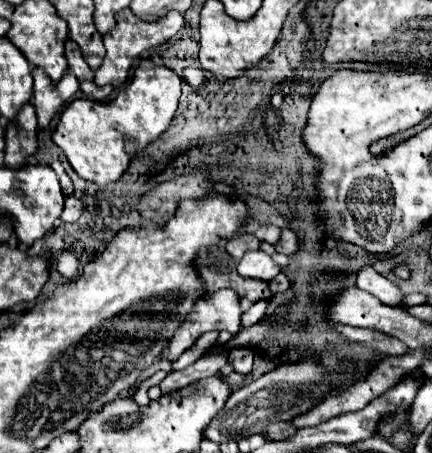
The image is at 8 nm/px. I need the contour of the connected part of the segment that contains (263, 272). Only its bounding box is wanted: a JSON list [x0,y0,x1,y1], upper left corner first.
[237,250,281,280]

